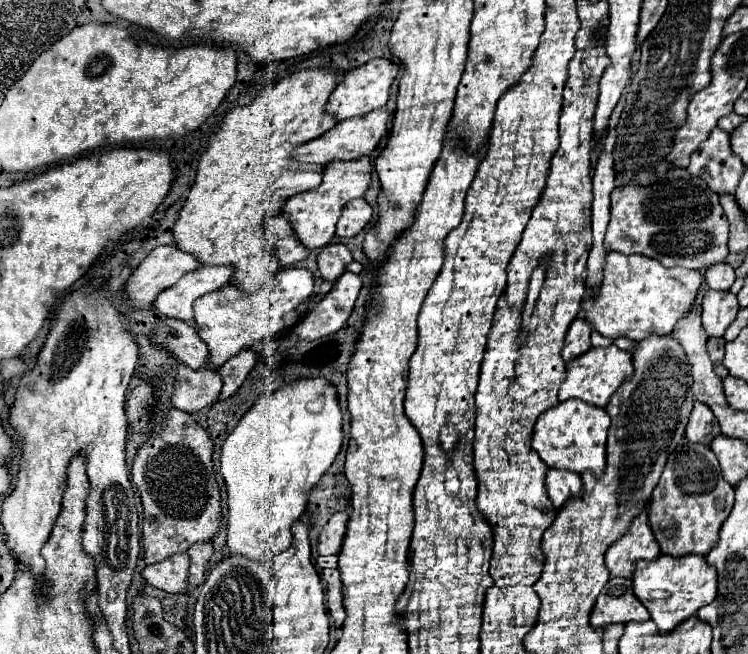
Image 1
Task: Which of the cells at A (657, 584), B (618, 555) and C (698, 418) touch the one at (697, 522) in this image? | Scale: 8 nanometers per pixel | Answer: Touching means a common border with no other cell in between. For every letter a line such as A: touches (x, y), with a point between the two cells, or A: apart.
A: touches (683, 555)
B: touches (652, 531)
C: touches (699, 443)

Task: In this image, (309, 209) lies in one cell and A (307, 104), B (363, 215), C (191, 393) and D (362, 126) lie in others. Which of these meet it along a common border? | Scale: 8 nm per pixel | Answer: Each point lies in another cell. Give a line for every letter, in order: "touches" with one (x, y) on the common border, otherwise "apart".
A: touches (305, 190)
B: touches (342, 209)
C: apart
D: touches (348, 159)

